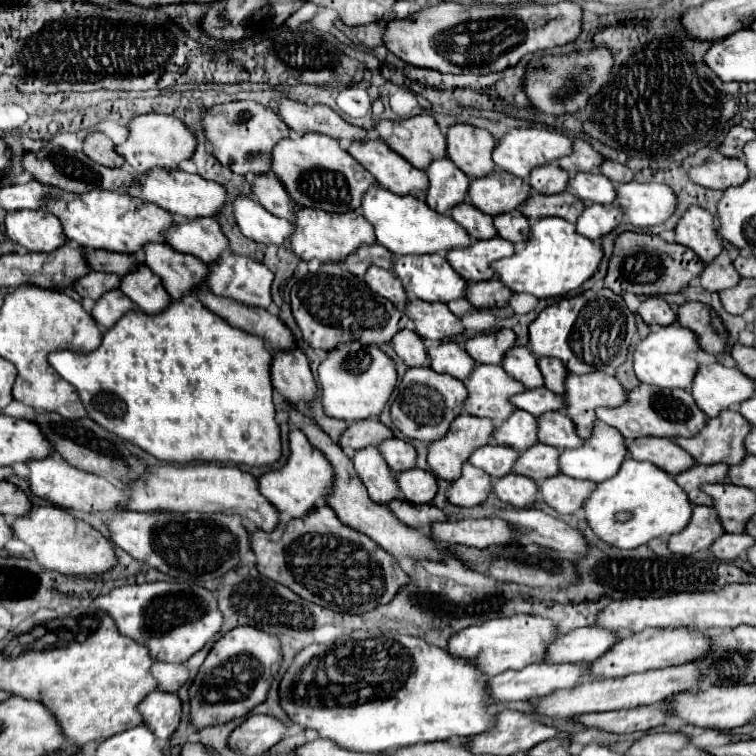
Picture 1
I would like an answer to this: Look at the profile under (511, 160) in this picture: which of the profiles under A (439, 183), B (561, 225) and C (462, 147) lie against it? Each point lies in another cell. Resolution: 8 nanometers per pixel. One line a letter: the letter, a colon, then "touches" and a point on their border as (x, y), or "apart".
A: apart
B: apart
C: touches (492, 152)

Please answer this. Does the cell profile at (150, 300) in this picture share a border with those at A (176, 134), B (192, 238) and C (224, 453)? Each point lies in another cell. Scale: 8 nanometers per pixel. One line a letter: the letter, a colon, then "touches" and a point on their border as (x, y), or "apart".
A: apart
B: apart
C: touches (155, 313)

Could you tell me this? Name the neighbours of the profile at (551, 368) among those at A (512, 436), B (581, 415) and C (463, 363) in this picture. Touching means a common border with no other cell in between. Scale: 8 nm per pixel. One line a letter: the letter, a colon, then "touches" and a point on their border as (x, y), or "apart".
A: apart
B: touches (565, 385)
C: apart

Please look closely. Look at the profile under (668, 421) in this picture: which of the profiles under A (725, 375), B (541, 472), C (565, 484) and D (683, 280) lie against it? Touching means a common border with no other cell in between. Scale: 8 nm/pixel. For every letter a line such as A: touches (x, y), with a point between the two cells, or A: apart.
A: touches (697, 404)
B: apart
C: apart
D: apart

